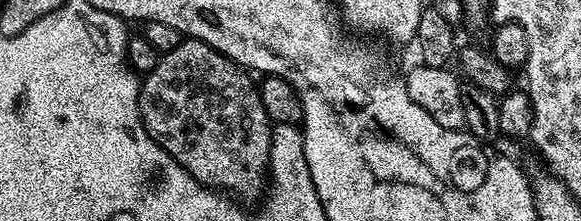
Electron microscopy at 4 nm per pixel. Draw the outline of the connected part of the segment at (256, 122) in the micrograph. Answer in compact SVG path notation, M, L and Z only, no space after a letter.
M184 37L177 47L161 54L158 65L149 75L143 76L140 84L140 119L148 136L203 187L227 193L240 201L259 200L265 194L272 161L274 124L266 109L262 109L260 92L251 78L247 70L237 67L202 40Z

